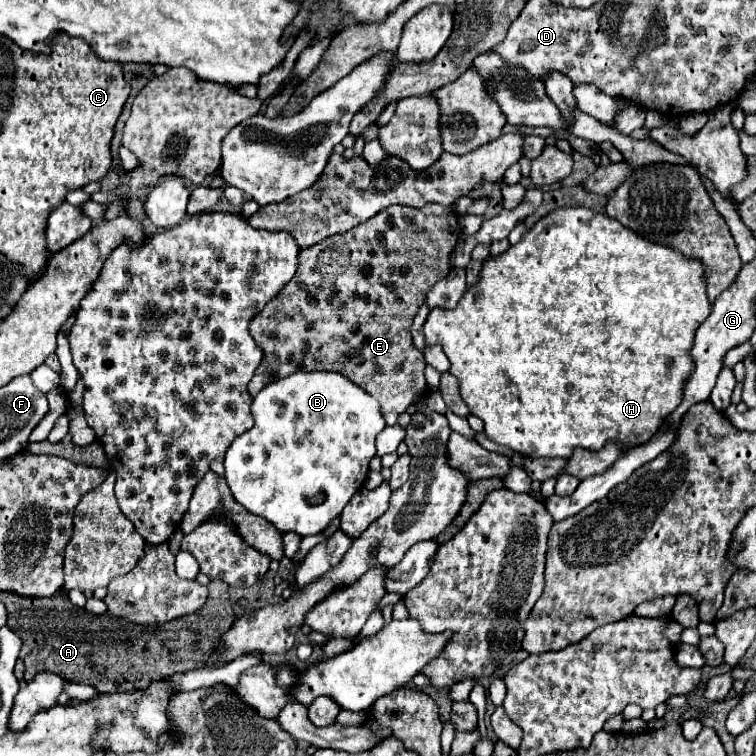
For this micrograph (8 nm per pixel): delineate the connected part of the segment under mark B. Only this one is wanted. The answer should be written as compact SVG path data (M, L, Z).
M300 371L264 387L254 397L252 415L256 425L232 441L222 461L232 497L250 513L274 523L278 531L294 531L300 537L320 533L342 513L370 471L370 459L376 455L374 439L386 425L380 403L340 373Z

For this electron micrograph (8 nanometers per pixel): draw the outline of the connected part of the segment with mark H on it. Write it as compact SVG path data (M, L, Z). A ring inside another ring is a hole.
M588 207L556 209L540 219L516 245L506 253L486 259L478 285L468 289L456 309L434 309L424 323L424 337L428 345L440 343L452 367L450 373L460 379L460 395L470 407L472 415L484 421L484 433L498 445L510 447L530 457L568 457L576 447L598 451L606 441L616 441L620 447L630 449L634 445L648 443L648 439L660 429L664 419L680 405L682 389L694 371L690 349L694 333L700 323L710 315L710 301L704 283L704 265L700 259L680 255L672 247L662 247L640 239L632 229L624 227L616 219L596 213Z

